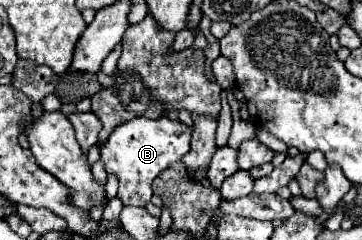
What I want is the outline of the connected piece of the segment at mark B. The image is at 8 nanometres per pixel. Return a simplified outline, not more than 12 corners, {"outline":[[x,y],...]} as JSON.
{"outline":[[134,117],[98,145],[120,201],[146,207],[152,181],[190,151],[192,129]]}

